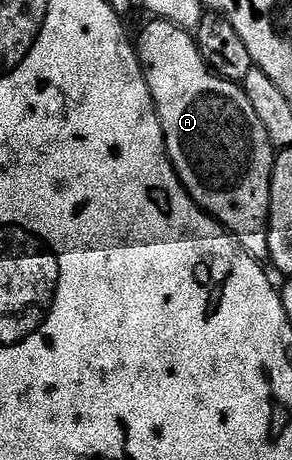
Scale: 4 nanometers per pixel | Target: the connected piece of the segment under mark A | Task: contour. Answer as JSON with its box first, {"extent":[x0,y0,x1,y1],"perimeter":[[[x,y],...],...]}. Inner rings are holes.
{"extent":[136,20,276,259],"perimeter":[[[150,20],[142,35],[136,38],[136,49],[138,63],[142,65],[142,74],[154,101],[154,113],[162,125],[166,154],[182,181],[182,187],[200,209],[236,239],[248,257],[265,259],[268,255],[265,233],[270,211],[270,181],[276,150],[270,145],[268,132],[264,132],[260,120],[256,120],[256,112],[252,112],[252,104],[248,104],[246,91],[239,83],[218,77],[202,59],[195,35],[171,22]]]}

